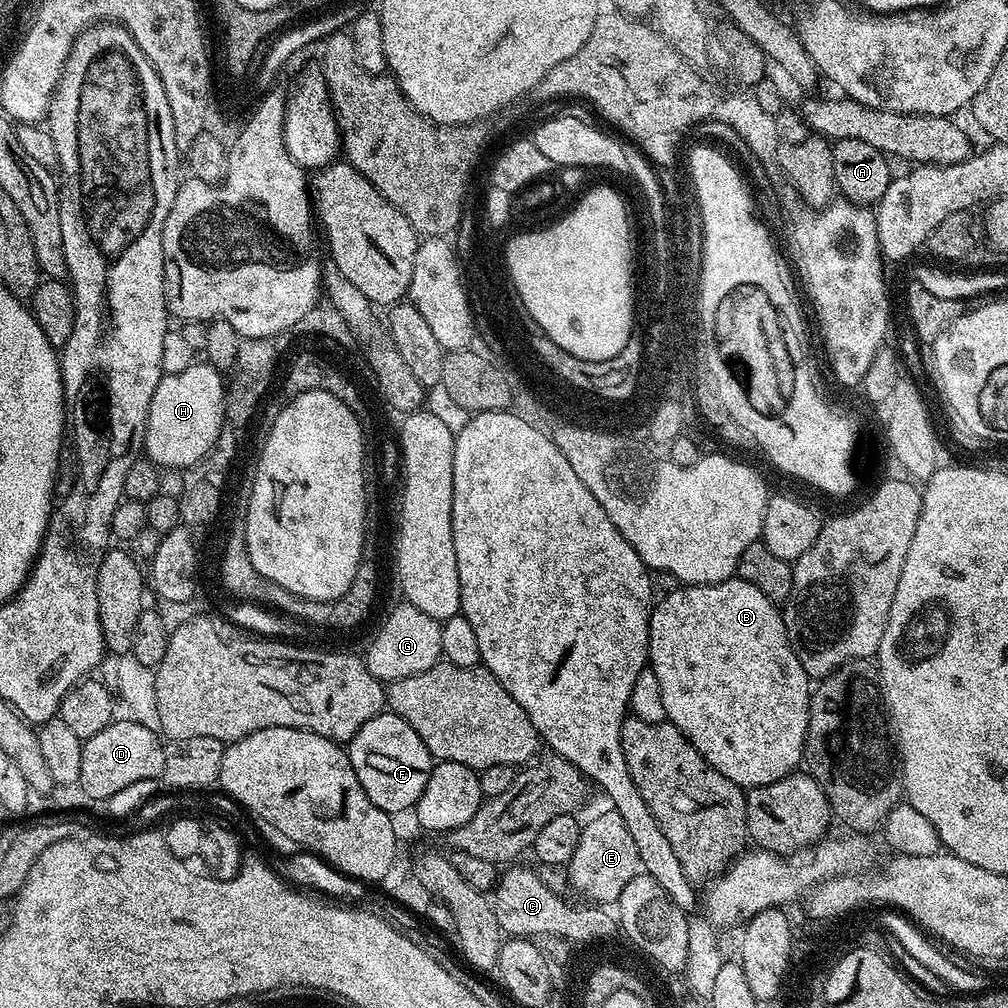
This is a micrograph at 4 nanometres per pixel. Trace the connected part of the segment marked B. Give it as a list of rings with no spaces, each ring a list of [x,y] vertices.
[[[733,578],[717,584],[677,586],[671,592],[663,593],[655,601],[652,617],[648,619],[648,662],[652,673],[658,677],[658,683],[662,685],[662,702],[666,706],[667,723],[674,725],[691,742],[694,750],[702,754],[704,761],[714,770],[718,770],[718,774],[730,778],[730,782],[742,789],[751,790],[770,782],[778,782],[778,778],[788,776],[801,767],[805,759],[808,730],[810,677],[806,670],[802,670],[802,662],[798,662],[798,654],[792,648],[781,609],[770,598],[766,598],[766,594],[758,590],[758,586],[750,586],[750,582]]]

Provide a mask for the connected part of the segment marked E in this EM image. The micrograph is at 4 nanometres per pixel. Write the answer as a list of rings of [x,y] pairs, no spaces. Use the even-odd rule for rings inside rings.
[[[614,810],[607,811],[598,813],[589,824],[581,827],[578,850],[574,850],[574,858],[566,866],[571,891],[581,892],[585,896],[583,899],[588,902],[619,900],[622,886],[642,872],[634,838],[630,838],[630,830],[626,830],[622,814]]]

